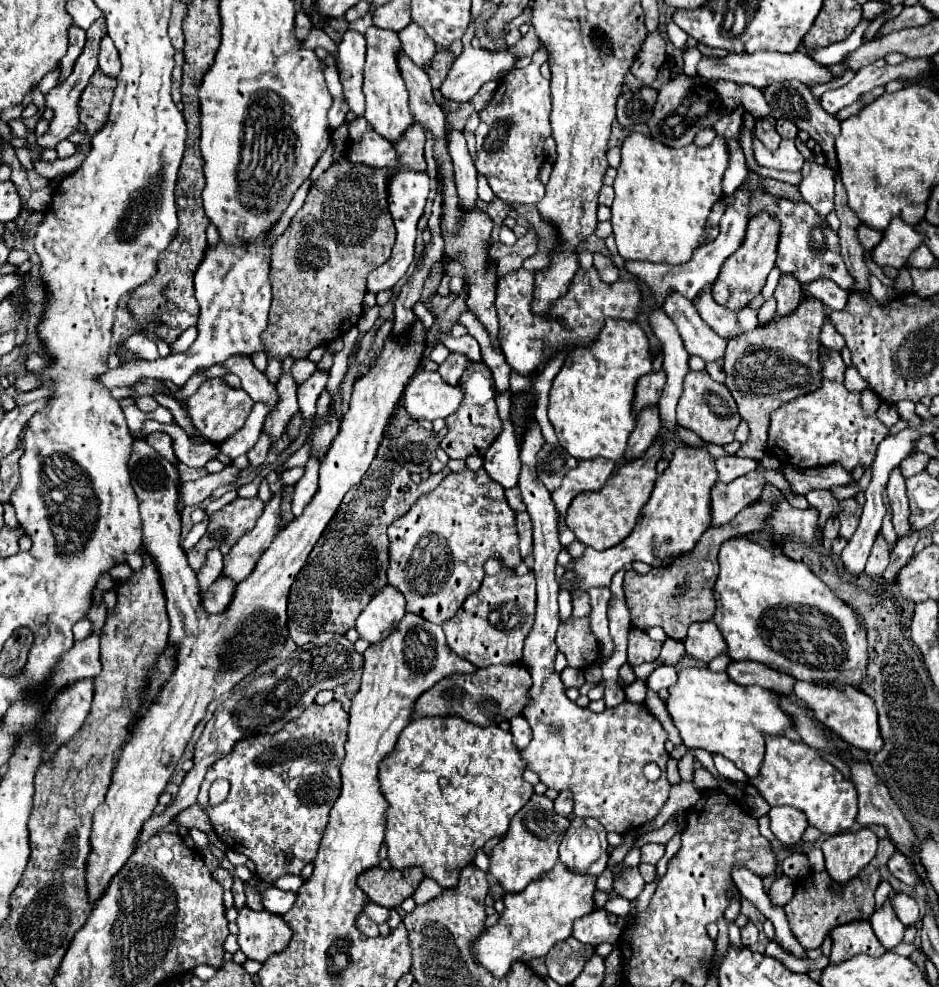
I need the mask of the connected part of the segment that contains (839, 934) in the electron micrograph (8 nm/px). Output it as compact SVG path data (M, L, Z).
M857 921L857 923L845 923L841 927L835 927L831 933L831 963L847 961L859 953L867 953L873 957L879 957L885 953L879 939L875 939L875 933L871 929L869 921Z

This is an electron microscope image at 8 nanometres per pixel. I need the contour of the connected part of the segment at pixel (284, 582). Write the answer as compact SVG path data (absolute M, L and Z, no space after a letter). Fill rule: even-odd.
M421 321L413 325L413 333L403 337L401 343L395 337L385 341L385 347L373 363L373 369L369 369L369 373L365 373L365 377L361 377L353 387L349 411L343 415L339 433L321 459L319 489L311 503L305 507L301 517L293 519L293 523L277 533L271 547L257 561L253 573L237 584L229 609L220 614L209 614L201 607L197 595L197 575L193 575L187 555L179 545L181 515L177 511L177 467L163 459L145 441L137 439L133 443L129 469L143 521L143 547L149 551L149 555L153 555L163 581L167 613L171 621L169 643L177 647L177 667L163 687L159 701L149 707L149 711L133 729L131 739L121 749L105 803L101 803L101 807L97 807L93 813L91 853L85 867L89 903L95 903L105 893L113 875L133 855L143 823L153 815L157 799L171 779L175 765L179 763L185 745L193 735L193 729L203 719L207 705L223 693L229 693L243 677L253 673L259 663L281 653L287 639L289 587L305 565L323 529L337 513L343 495L355 487L369 469L369 463L373 461L383 439L387 421L405 391L405 383L409 383L411 375L421 363L423 349L425 329Z

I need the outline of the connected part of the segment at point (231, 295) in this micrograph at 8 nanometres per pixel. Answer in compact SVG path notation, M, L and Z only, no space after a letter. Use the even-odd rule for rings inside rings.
M267 235L251 247L229 247L219 243L213 249L207 249L205 259L201 261L195 273L195 297L201 307L199 315L199 335L195 343L185 353L171 353L165 359L159 357L155 361L133 361L125 367L117 367L107 371L101 377L105 387L131 387L141 377L151 379L169 379L177 387L185 385L185 381L197 371L207 369L211 365L219 365L233 355L247 355L265 351L261 343L261 333L267 327L267 313L271 305L271 285L269 285L269 263L271 249L267 243Z

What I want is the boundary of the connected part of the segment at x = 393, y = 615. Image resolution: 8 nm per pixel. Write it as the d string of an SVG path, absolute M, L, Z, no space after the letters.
M383 587L365 607L365 611L357 617L357 631L361 639L369 643L377 643L397 627L397 623L405 615L405 599L393 587Z

